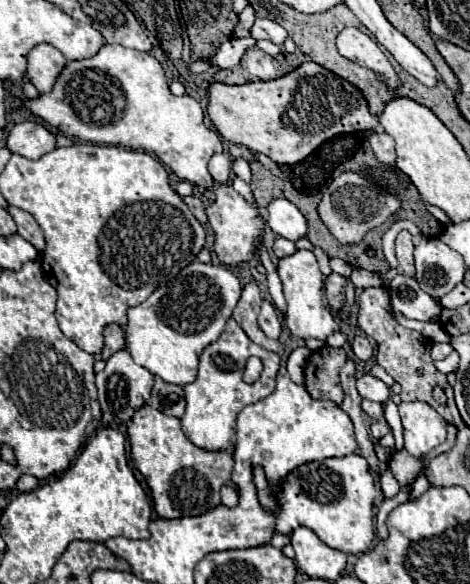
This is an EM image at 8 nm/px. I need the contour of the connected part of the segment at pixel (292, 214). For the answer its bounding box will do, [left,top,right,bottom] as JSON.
[268,198,308,242]

